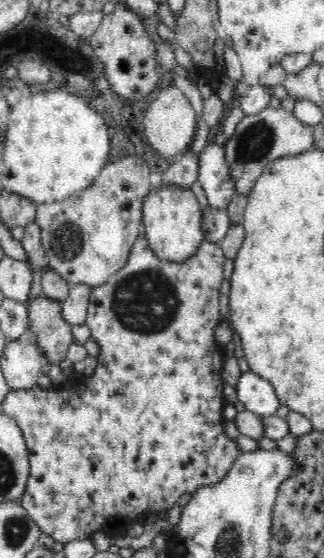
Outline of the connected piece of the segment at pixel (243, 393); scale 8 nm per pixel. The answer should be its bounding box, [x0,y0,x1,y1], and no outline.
[236,370,281,416]

